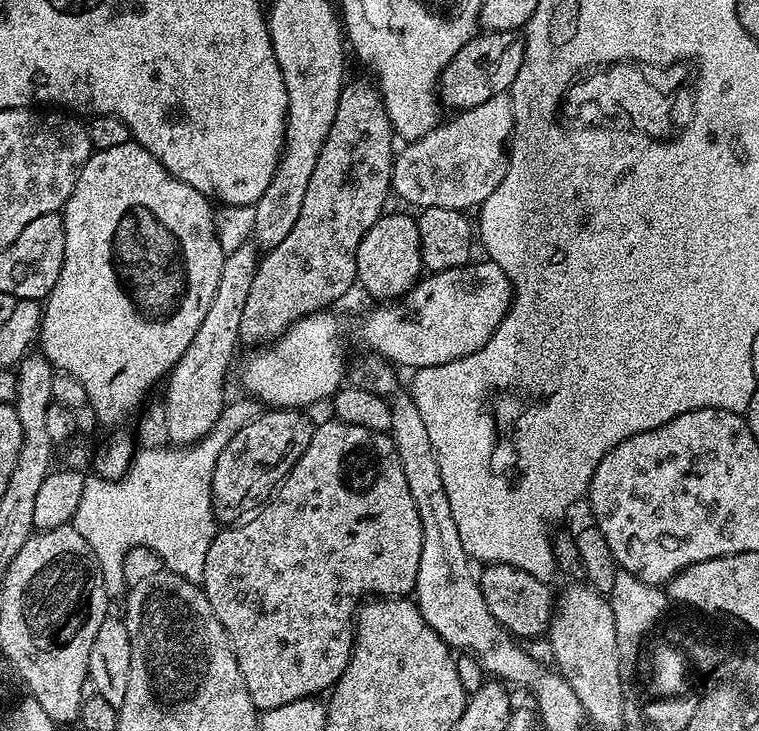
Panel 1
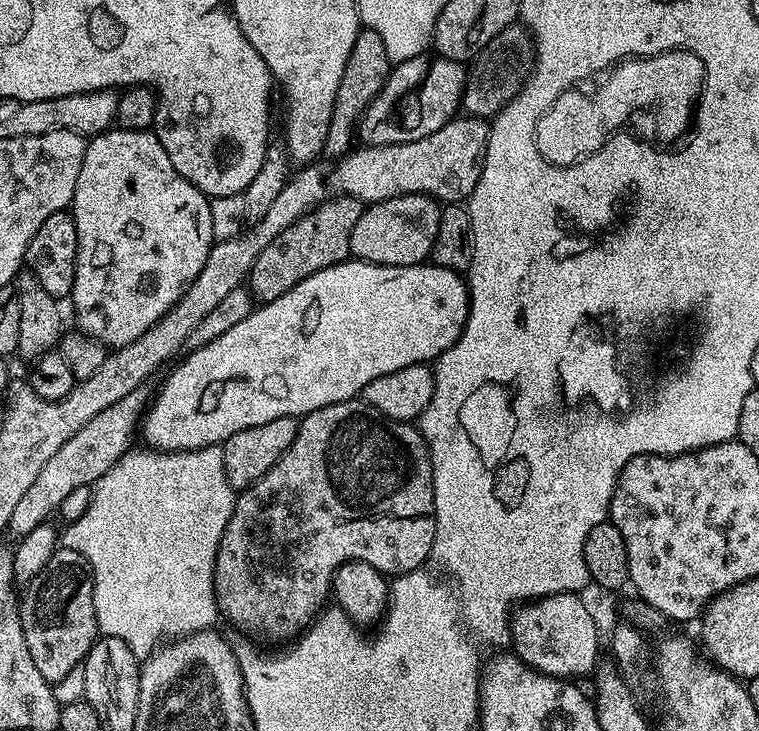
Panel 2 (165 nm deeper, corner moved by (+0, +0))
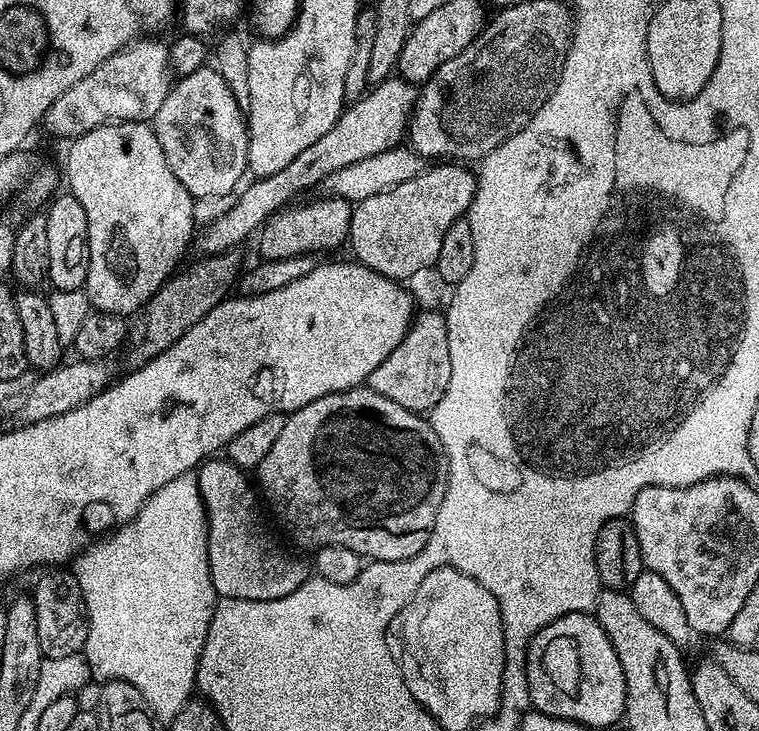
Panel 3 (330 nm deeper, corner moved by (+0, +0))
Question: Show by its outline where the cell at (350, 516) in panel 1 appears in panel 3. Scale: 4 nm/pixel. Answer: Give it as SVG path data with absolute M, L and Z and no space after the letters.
M361 386L326 394L326 398L318 398L296 412L287 413L286 426L282 426L282 434L278 434L274 447L268 451L266 458L262 458L262 462L254 470L254 476L258 481L259 491L262 496L264 491L277 522L288 531L288 536L294 543L301 544L309 550L322 546L346 546L346 550L354 550L361 558L367 558L369 561L398 562L414 558L426 546L438 510L442 506L442 498L448 492L448 458L444 454L444 443L440 441L438 434L434 434L431 423L421 413L406 410L406 406L398 406L398 402L382 398L382 394L378 394L374 389Z

